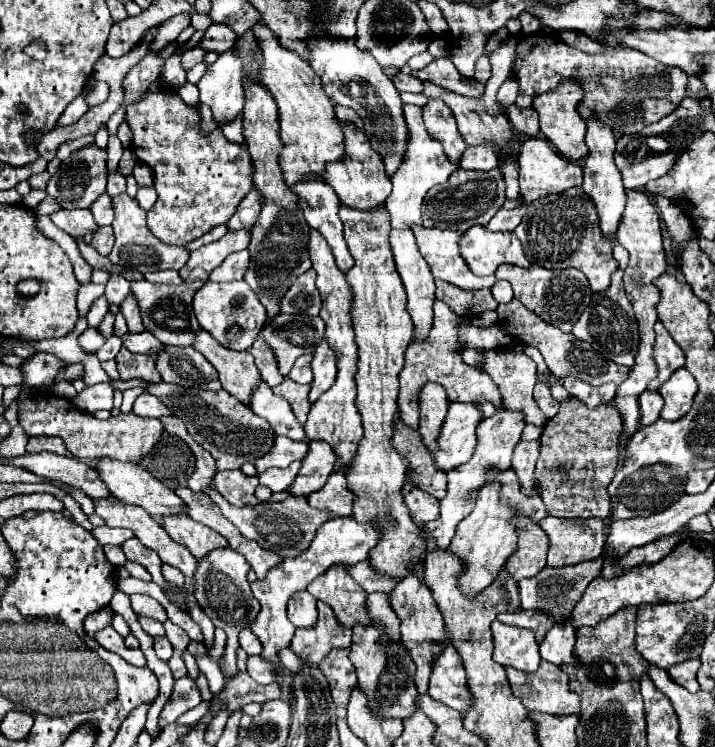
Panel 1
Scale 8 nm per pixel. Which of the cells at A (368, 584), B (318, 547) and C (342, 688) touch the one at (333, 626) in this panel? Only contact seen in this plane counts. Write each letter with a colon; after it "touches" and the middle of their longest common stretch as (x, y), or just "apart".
A: apart
B: touches (292, 637)
C: touches (331, 650)

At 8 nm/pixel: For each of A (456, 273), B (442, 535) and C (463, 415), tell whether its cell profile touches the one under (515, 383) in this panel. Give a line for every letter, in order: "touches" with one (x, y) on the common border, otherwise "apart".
A: apart
B: touches (518, 410)
C: apart

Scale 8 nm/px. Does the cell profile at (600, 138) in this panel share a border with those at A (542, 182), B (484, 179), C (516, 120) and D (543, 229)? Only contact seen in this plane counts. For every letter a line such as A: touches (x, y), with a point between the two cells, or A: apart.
A: touches (582, 176)
B: apart
C: apart
D: touches (596, 212)

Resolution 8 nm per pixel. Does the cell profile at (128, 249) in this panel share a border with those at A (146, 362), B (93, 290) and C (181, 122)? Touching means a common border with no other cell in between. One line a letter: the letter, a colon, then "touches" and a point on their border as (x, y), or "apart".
A: apart
B: apart
C: touches (156, 236)

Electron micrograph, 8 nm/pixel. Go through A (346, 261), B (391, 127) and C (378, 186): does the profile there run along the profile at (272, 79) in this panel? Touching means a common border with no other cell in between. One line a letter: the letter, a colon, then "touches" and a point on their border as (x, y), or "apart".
A: touches (305, 178)
B: touches (320, 82)
C: touches (342, 151)

